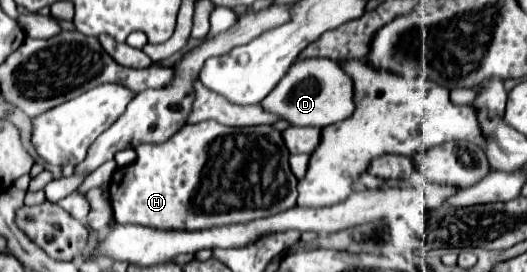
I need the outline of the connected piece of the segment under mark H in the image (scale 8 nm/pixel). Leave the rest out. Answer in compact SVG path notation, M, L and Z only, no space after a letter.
M201 121L195 125L183 125L173 137L169 137L169 141L165 143L145 143L141 147L135 149L137 159L127 165L127 167L119 167L109 183L109 199L113 205L113 217L117 223L143 223L155 229L177 229L177 231L199 231L205 227L221 227L221 225L231 225L231 223L247 223L253 219L261 219L261 217L269 217L281 211L291 209L293 205L297 205L297 177L293 175L291 167L289 167L289 149L285 147L283 141L283 133L273 129L273 125L257 125L257 127L225 127L217 121Z

